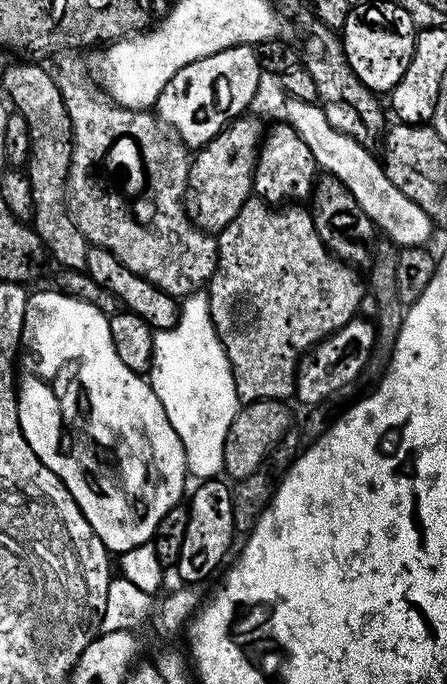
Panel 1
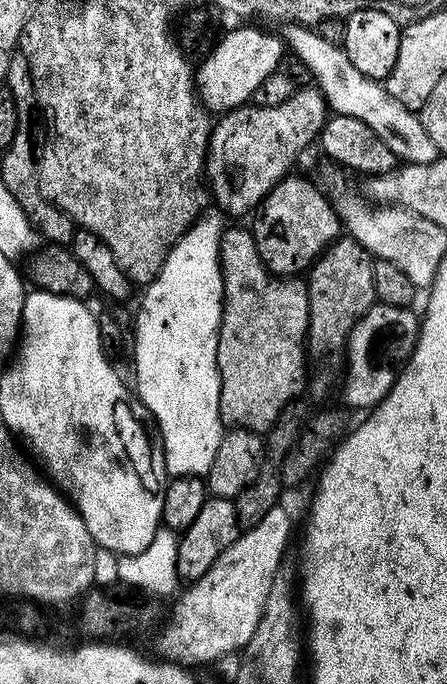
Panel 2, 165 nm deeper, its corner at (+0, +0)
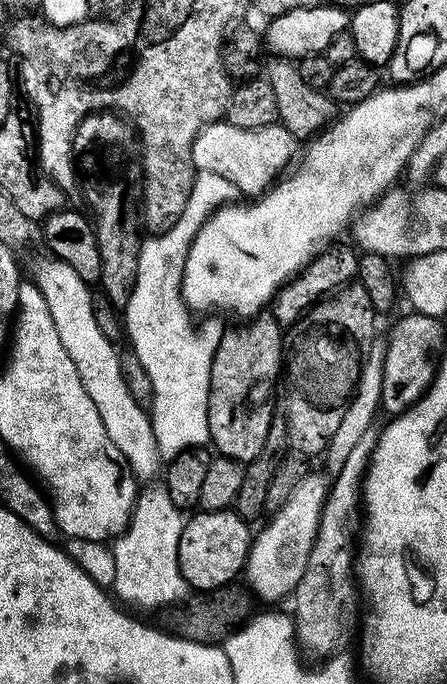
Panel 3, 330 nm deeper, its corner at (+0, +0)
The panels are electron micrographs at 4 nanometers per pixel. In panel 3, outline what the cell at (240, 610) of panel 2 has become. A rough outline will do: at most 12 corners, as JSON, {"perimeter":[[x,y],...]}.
{"perimeter":[[304,475],[253,535],[242,576],[257,601],[293,595],[326,482]]}

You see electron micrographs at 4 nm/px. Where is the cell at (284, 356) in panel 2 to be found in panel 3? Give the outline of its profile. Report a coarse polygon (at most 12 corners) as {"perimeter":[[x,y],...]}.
{"perimeter":[[282,326],[225,331],[210,366],[208,439],[247,466],[272,425]]}

